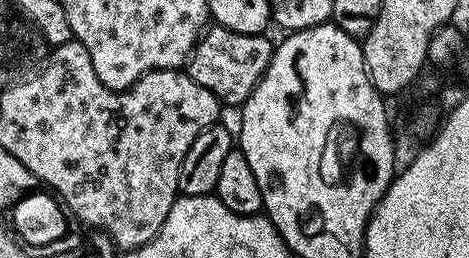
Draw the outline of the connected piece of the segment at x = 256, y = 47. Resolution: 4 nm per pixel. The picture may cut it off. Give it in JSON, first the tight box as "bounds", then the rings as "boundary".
{"bounds":[188,27,276,107],"boundary":[[[210,27],[203,32],[188,62],[190,78],[200,87],[208,87],[223,106],[241,107],[260,83],[276,48],[275,42],[261,33],[237,33],[231,29]]]}

